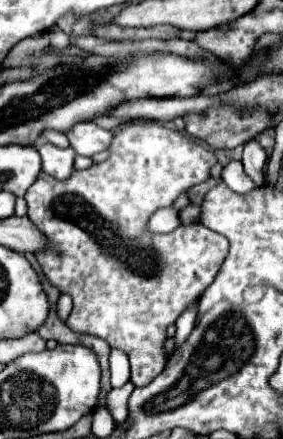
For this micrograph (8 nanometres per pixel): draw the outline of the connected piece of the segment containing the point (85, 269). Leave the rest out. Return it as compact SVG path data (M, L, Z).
M162 122L122 124L114 132L108 152L110 156L104 162L92 164L86 170L74 170L64 182L40 172L26 194L28 218L48 238L48 248L38 252L44 274L60 292L72 296L74 308L68 316L68 326L76 332L100 336L112 348L124 350L132 366L130 380L142 388L166 366L166 354L162 350L166 328L212 284L228 252L228 240L200 226L200 222L178 226L170 234L152 234L146 230L146 222L156 210L172 206L174 200L194 184L208 180L210 168L218 160L212 148L182 136Z

